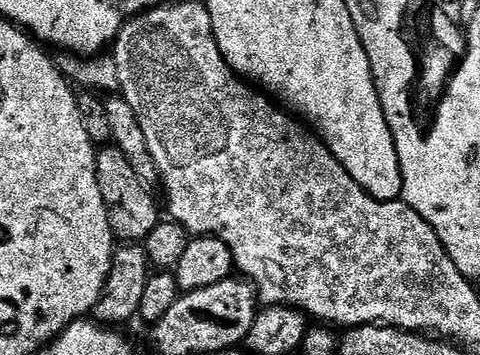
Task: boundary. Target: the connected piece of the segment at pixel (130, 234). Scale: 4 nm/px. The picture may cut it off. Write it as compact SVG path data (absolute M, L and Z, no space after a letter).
M104 147L96 154L98 171L98 191L102 191L102 203L106 203L106 215L112 228L112 236L120 243L143 243L150 231L162 219L162 213L156 210L156 201L152 198L149 186L138 175L122 151L115 147Z

